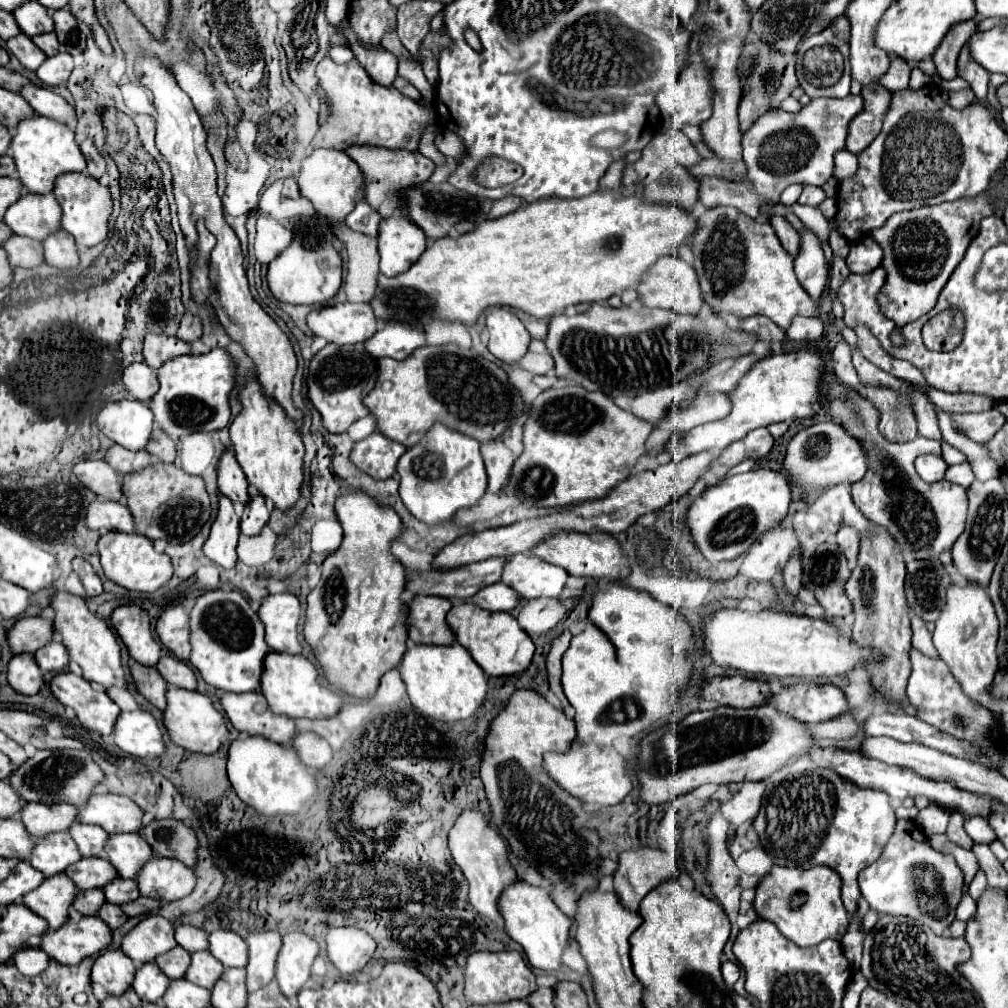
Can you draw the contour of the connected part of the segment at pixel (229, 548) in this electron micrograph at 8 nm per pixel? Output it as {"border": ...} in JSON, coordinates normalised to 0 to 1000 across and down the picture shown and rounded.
{"border":[[[218,492],[218,506],[216,506],[216,512],[214,512],[214,516],[212,516],[212,520],[210,520],[210,526],[208,526],[208,532],[206,532],[206,536],[202,538],[202,550],[212,558],[212,560],[216,560],[216,562],[220,562],[220,563],[224,563],[224,565],[228,565],[228,563],[232,563],[234,562],[234,540],[236,540],[236,530],[238,530],[238,514],[232,510],[232,502],[230,502],[230,498],[226,496],[226,494],[222,494],[222,492]]]}

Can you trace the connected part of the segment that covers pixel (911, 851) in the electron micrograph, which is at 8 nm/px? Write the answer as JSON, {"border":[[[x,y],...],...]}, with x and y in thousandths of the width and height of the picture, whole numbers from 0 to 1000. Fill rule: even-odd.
{"border":[[[895,812],[889,815],[889,823],[875,843],[875,849],[851,867],[851,877],[867,905],[919,915],[927,927],[935,927],[944,917],[956,879],[954,863],[948,859],[946,851],[929,845],[911,823],[911,817]]]}

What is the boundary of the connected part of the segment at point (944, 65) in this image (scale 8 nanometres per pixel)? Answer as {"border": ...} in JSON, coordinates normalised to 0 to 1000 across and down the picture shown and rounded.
{"border":[[[960,20],[960,22],[952,22],[952,24],[944,26],[944,30],[937,36],[935,44],[931,46],[925,60],[929,63],[929,71],[933,73],[935,79],[948,77],[948,58],[956,46],[956,42],[966,34],[968,22],[970,20]]]}

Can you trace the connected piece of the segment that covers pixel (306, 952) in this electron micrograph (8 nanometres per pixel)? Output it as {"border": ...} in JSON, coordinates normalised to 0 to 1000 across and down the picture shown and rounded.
{"border":[[[288,925],[280,931],[280,940],[274,952],[274,974],[286,992],[292,992],[296,982],[306,974],[313,946],[315,937],[300,925]]]}

